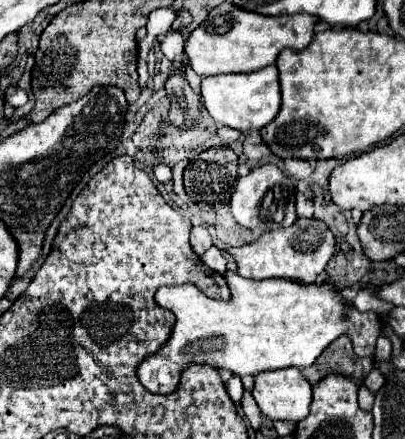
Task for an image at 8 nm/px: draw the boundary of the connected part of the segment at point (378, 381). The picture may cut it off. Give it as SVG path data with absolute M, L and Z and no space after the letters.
M376 369L372 370L366 378L364 378L363 384L372 392L377 393L378 390L385 384L385 377Z

